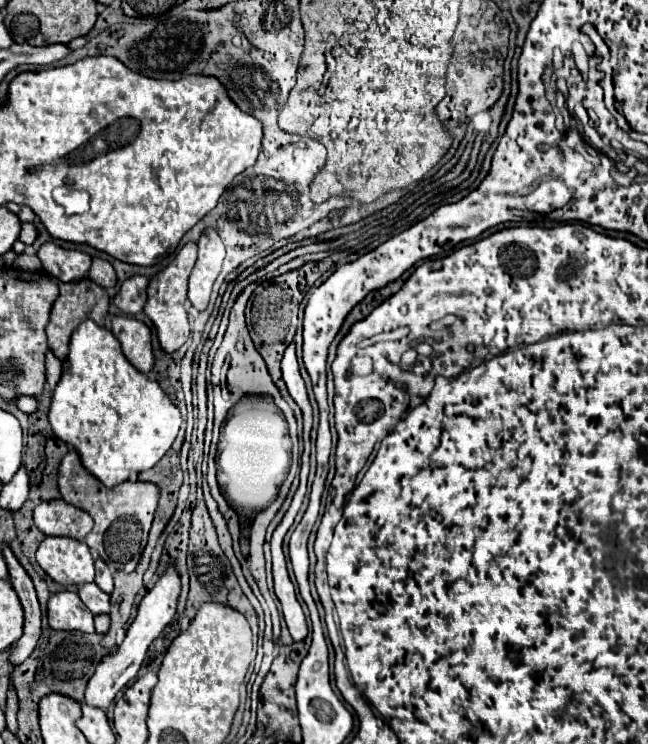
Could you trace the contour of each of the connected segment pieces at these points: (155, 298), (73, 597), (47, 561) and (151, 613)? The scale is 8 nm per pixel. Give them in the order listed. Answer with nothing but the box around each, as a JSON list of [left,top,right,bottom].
[[144,242,196,352],[48,590,94,632],[36,538,94,584],[84,568,180,710]]

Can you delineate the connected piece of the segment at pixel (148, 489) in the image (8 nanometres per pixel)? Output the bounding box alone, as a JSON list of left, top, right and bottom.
[58,450,160,572]

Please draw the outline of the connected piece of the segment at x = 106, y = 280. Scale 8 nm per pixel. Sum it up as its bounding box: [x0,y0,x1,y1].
[88,258,116,288]

